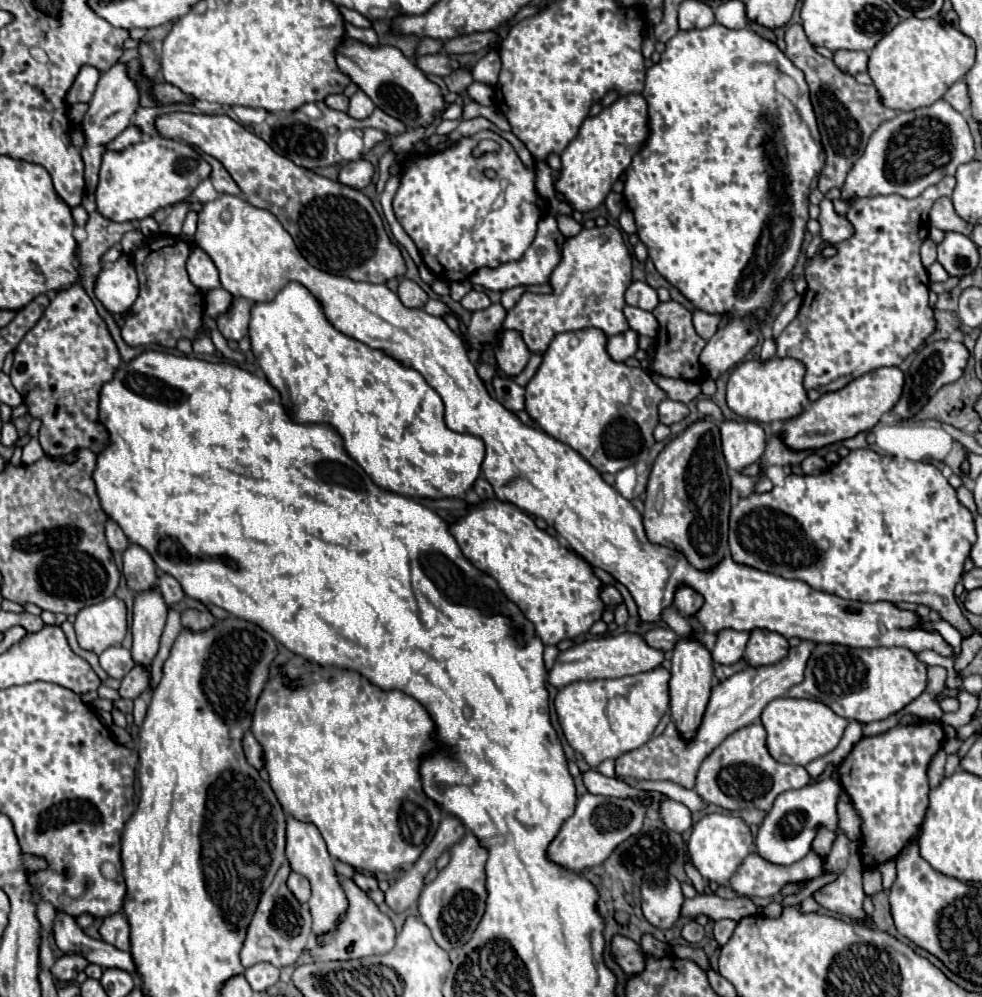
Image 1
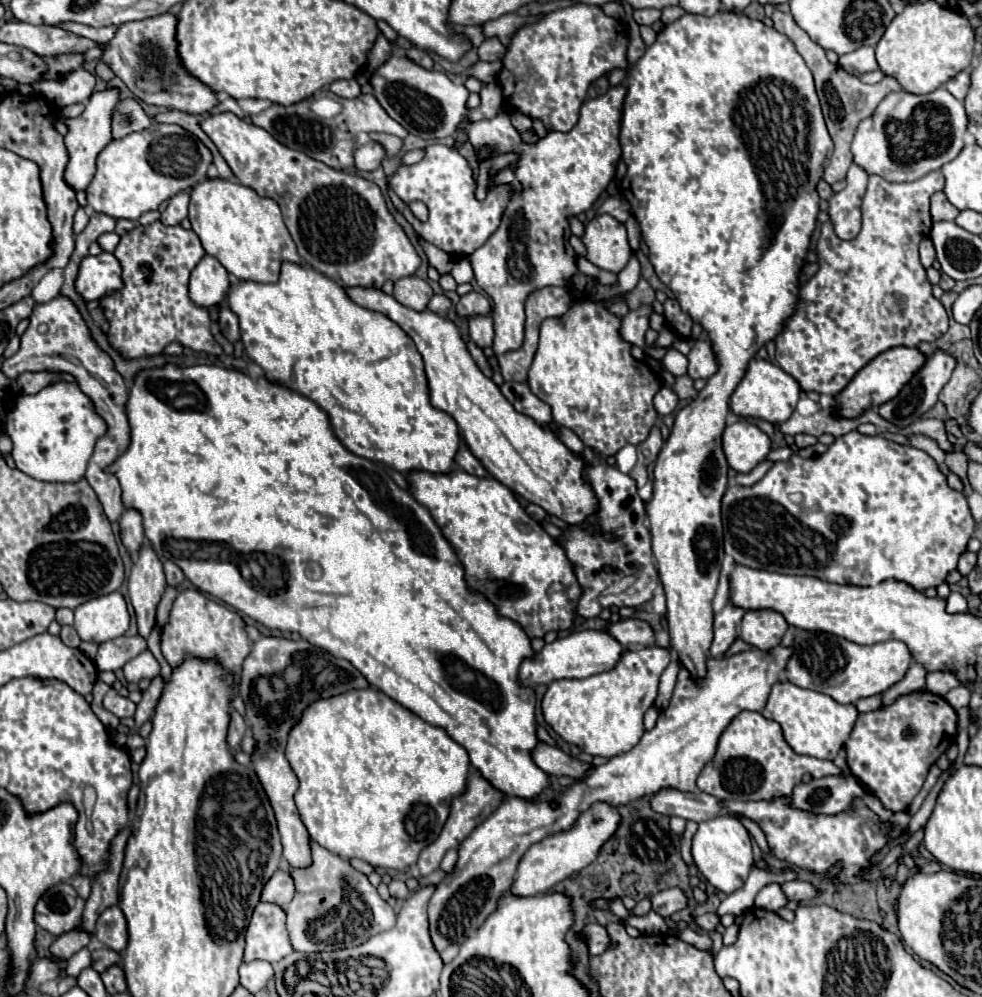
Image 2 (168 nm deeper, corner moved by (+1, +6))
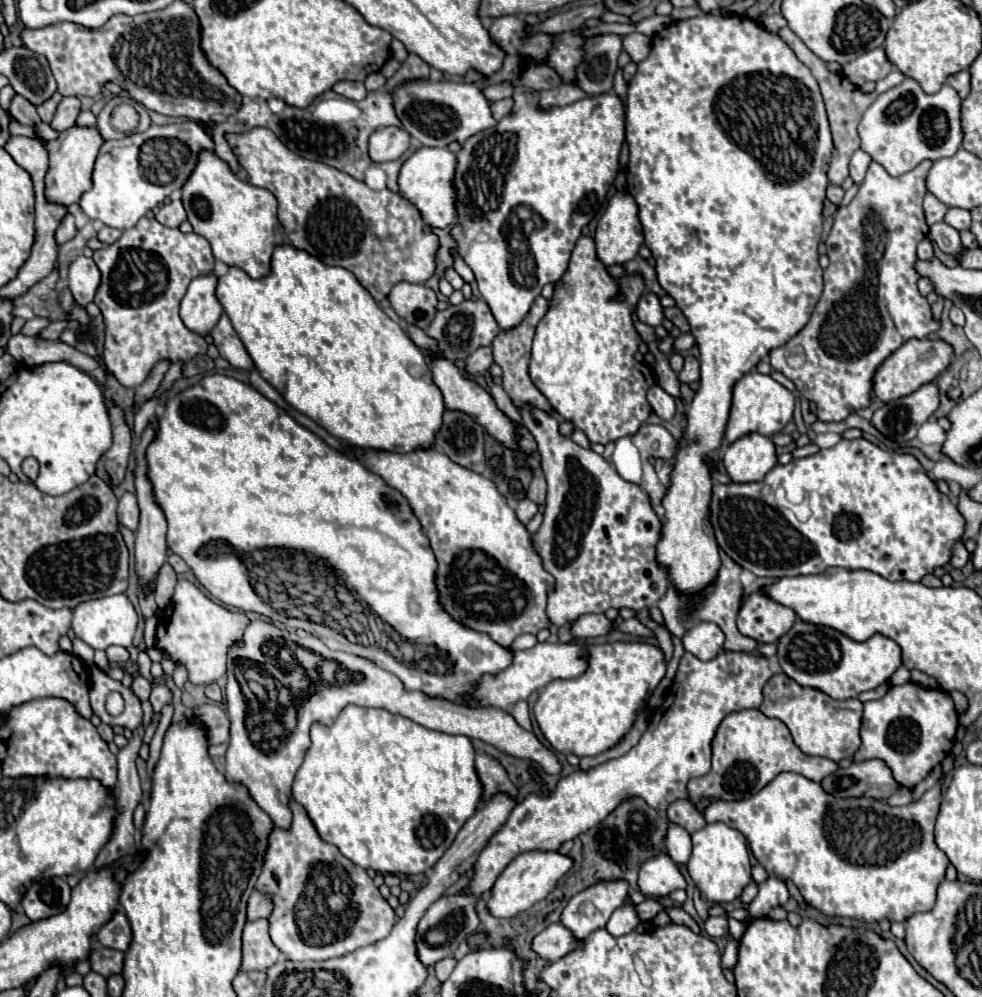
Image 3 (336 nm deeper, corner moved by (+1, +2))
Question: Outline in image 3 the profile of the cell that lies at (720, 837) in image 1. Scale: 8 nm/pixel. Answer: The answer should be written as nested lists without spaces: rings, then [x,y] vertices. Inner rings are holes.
[[[709,823],[705,829],[695,831],[693,853],[687,863],[687,871],[701,891],[701,899],[707,903],[735,901],[743,889],[751,883],[751,863],[745,837],[725,823]]]

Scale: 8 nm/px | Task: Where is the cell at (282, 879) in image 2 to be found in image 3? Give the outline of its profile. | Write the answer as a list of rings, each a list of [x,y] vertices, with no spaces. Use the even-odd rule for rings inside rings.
[[[253,891],[249,901],[247,901],[247,921],[255,921],[255,919],[267,919],[269,911],[273,909],[273,905],[269,903],[269,899],[265,899],[265,895]]]

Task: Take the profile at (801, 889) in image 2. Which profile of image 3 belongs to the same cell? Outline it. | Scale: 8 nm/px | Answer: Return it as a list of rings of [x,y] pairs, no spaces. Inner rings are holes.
[[[773,875],[767,877],[763,883],[759,883],[757,887],[759,887],[759,897],[755,897],[755,901],[749,905],[751,917],[765,917],[769,909],[777,905],[785,905],[789,901],[787,885]]]

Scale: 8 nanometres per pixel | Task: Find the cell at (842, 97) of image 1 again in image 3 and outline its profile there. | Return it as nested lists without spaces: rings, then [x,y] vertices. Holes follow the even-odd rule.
[[[783,27],[779,31],[779,37],[793,49],[793,53],[797,55],[797,59],[815,75],[815,79],[819,81],[821,87],[821,95],[827,107],[827,117],[829,117],[829,125],[831,125],[831,135],[833,135],[833,155],[831,155],[831,165],[829,165],[829,183],[831,185],[841,185],[847,175],[849,175],[849,159],[851,155],[859,149],[859,135],[857,135],[857,125],[861,121],[861,115],[865,113],[865,109],[877,99],[879,93],[895,87],[897,83],[901,83],[905,79],[905,75],[899,69],[893,69],[885,79],[877,81],[877,89],[873,93],[863,93],[859,87],[855,87],[845,75],[835,75],[827,69],[825,61],[817,59],[817,55],[813,55],[805,43],[801,43],[801,39],[797,39],[797,35],[793,35],[793,31],[789,31],[789,27]]]

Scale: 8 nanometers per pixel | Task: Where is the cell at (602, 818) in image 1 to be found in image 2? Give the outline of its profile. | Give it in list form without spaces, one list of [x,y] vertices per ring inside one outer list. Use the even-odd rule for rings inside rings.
[[[603,801],[593,803],[587,811],[583,811],[579,815],[579,819],[575,821],[575,825],[571,829],[547,835],[545,839],[541,839],[533,847],[529,847],[529,851],[523,855],[523,859],[517,867],[517,877],[511,885],[511,891],[515,895],[545,893],[547,889],[551,889],[559,881],[567,879],[575,871],[581,871],[583,867],[593,863],[593,859],[597,859],[601,847],[617,831],[619,823],[621,823],[621,815],[611,803],[603,803]]]

